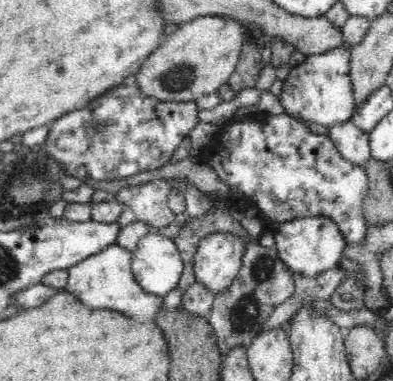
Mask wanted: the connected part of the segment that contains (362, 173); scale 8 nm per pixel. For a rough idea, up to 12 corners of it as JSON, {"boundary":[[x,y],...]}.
{"boundary":[[284,113],[232,119],[199,158],[280,223],[359,245],[364,166]]}

